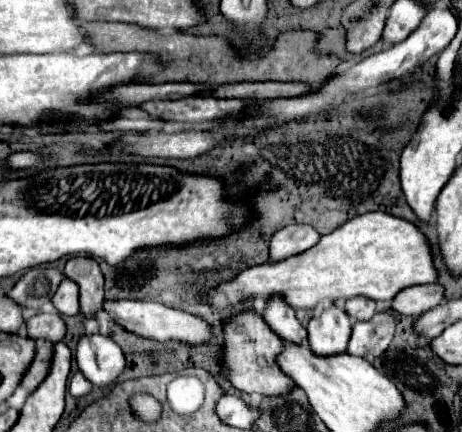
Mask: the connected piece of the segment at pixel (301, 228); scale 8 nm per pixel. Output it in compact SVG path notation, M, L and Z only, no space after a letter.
M288 225L280 229L270 241L270 261L282 261L304 253L318 243L320 235L310 225Z

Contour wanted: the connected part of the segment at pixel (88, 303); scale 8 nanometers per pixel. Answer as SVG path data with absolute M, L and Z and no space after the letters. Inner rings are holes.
M74 257L68 259L64 273L80 287L80 315L84 321L98 319L104 305L104 277L98 263L90 257Z

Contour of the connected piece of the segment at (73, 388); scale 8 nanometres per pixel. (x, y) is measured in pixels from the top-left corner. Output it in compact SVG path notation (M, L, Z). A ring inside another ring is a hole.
M74 373L68 391L70 391L72 397L84 397L84 395L88 395L92 391L92 385L80 373Z

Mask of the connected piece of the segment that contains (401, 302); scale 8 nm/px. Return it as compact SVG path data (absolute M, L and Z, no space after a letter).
M438 283L428 285L414 285L402 289L390 303L390 309L398 315L412 315L418 317L428 309L436 307L442 301L444 289Z

